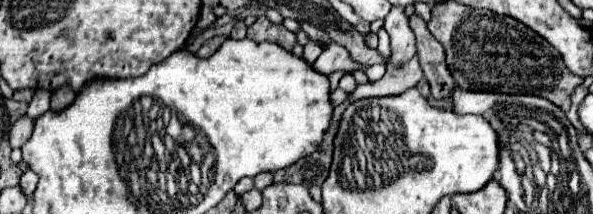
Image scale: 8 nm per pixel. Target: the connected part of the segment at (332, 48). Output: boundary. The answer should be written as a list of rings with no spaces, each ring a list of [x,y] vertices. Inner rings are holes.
[[[331,42],[329,46],[323,48],[323,52],[317,58],[317,62],[313,64],[313,68],[317,72],[323,72],[323,74],[329,76],[331,72],[337,72],[337,70],[355,70],[355,68],[359,68],[359,64],[355,64],[351,60],[349,52],[343,46]]]

